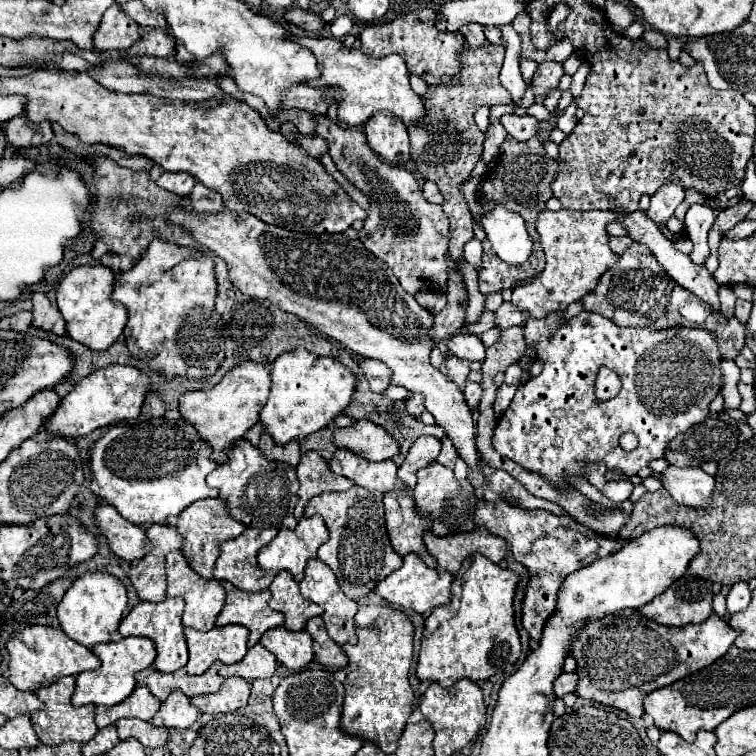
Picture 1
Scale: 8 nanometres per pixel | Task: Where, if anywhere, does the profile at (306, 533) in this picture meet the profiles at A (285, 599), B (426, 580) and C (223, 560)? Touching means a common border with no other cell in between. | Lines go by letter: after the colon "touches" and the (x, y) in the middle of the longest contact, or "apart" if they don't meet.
A: touches (289, 573)
B: apart
C: touches (258, 553)

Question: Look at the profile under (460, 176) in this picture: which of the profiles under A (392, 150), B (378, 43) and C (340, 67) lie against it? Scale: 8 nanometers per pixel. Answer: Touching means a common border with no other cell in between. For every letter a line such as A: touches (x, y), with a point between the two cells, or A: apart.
A: touches (408, 142)
B: touches (455, 74)
C: touches (425, 113)

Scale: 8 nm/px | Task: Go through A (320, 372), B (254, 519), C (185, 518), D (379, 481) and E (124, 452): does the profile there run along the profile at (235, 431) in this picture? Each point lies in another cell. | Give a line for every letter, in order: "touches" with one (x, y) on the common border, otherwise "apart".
A: touches (268, 393)
B: touches (227, 450)
C: apart
D: apart
E: touches (200, 438)

